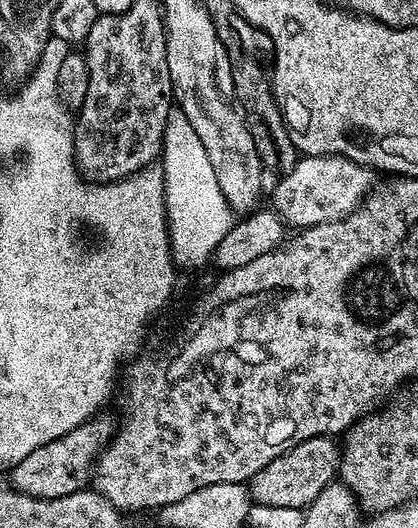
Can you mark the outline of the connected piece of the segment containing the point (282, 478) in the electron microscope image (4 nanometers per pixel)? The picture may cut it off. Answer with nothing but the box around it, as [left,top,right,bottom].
[249,436,341,509]

